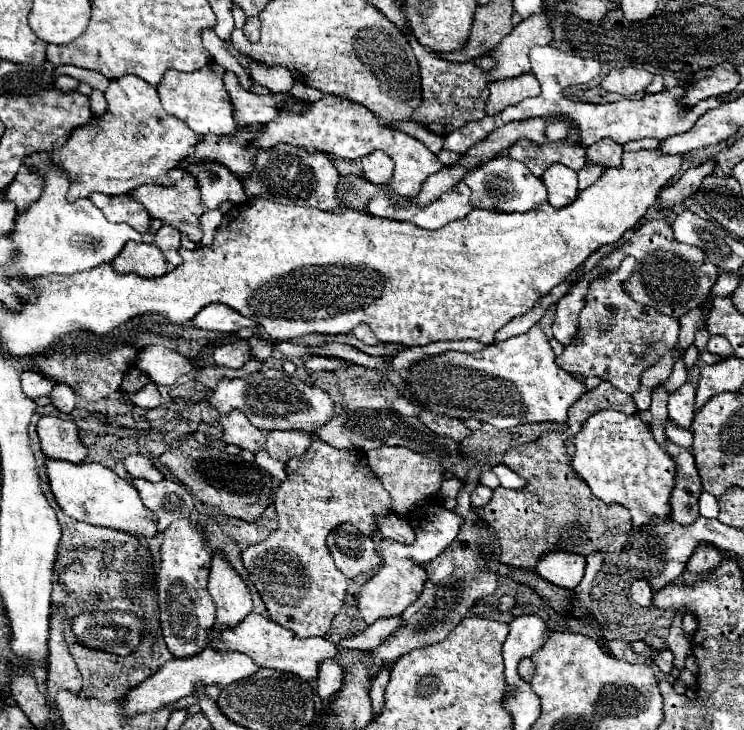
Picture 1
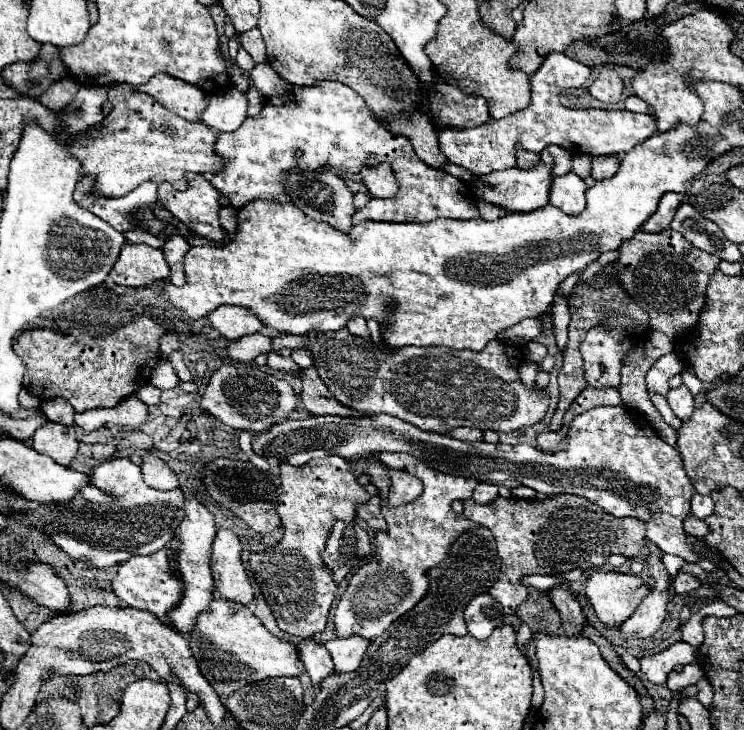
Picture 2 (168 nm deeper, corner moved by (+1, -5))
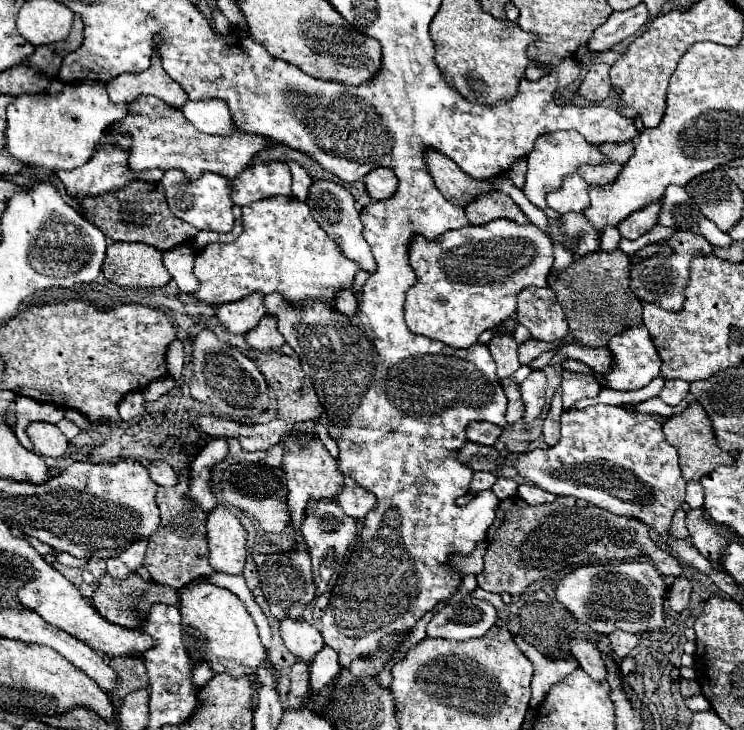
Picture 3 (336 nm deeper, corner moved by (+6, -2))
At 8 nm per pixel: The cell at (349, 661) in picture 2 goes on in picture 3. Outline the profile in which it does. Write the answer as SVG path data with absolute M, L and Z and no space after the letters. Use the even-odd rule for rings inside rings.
M324 646L310 662L310 670L308 670L310 694L312 696L320 694L322 688L336 678L336 674L338 674L338 654L330 646Z

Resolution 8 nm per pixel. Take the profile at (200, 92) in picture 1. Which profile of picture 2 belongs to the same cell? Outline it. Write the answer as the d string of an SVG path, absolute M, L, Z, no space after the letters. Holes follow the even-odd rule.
M157 73L149 83L139 85L137 91L149 93L167 111L191 123L201 123L201 117L203 117L203 111L207 109L207 99L209 99L205 89L165 73Z

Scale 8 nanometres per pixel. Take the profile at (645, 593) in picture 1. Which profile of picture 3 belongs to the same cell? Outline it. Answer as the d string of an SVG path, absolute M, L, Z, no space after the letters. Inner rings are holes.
M608 562L582 566L566 574L556 586L556 600L574 616L588 624L596 634L614 630L644 634L658 632L664 626L664 598L668 584L648 562Z

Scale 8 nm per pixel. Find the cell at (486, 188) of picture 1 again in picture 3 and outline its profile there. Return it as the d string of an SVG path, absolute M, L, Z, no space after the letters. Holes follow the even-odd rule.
M576 130L542 134L542 136L538 136L534 150L528 154L528 174L526 174L524 194L532 204L536 204L538 208L544 210L546 194L558 190L566 176L576 174L578 168L584 164L608 164L608 162L610 160L598 150L598 146L584 140L582 134L578 134Z

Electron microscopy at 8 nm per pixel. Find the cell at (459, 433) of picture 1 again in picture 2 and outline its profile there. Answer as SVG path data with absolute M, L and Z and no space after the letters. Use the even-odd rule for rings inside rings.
M457 427L453 431L449 431L451 437L461 439L461 441L481 441L481 429L469 429L469 427Z

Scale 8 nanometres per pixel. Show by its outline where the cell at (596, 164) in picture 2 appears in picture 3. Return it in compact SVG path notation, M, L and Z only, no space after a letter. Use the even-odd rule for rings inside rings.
M618 142L618 144L600 144L600 150L610 158L610 162L626 162L630 154L634 154L632 142Z

